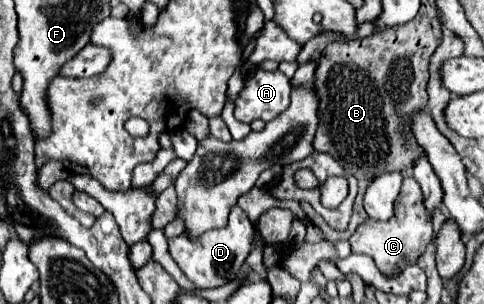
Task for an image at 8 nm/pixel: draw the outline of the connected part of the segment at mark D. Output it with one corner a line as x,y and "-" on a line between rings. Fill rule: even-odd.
234,206
230,212
230,220
224,228
208,230
194,242
188,240
184,234
180,234
180,236
172,238
168,244
170,244
172,258
176,260
180,270
186,274
186,278
196,288
216,288
216,286
222,286
222,284
238,278
238,274
246,262
246,256
250,252
254,232
256,230
252,228
252,222
248,220
248,216
238,206

